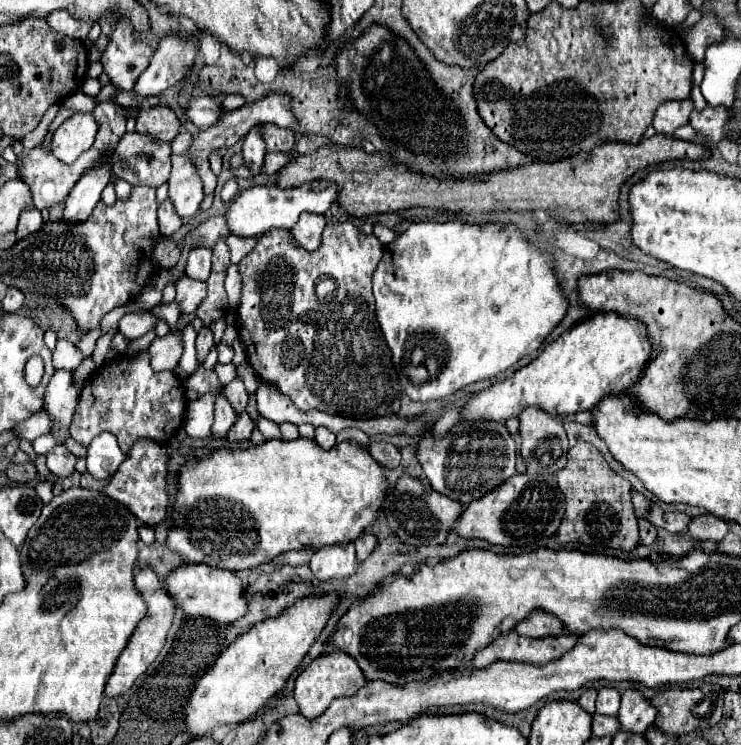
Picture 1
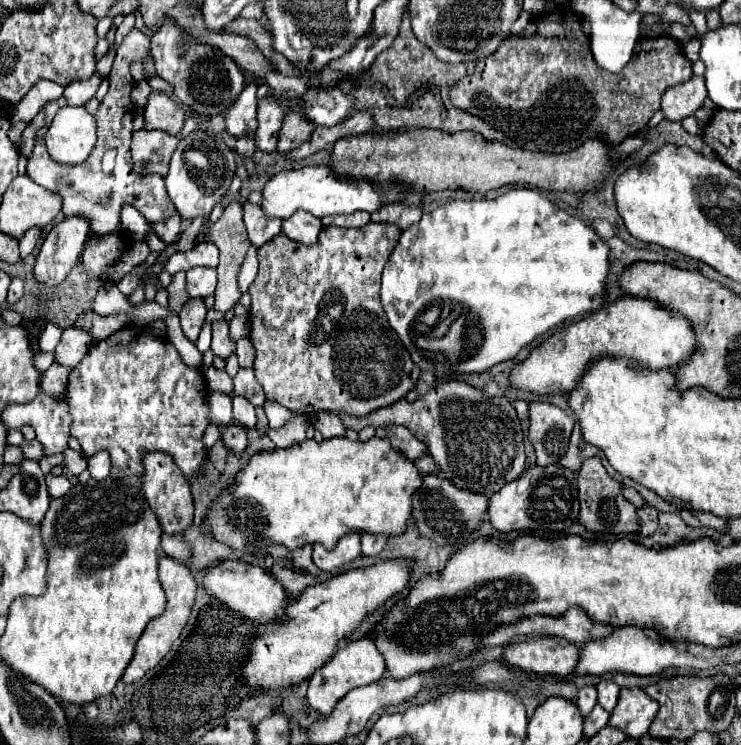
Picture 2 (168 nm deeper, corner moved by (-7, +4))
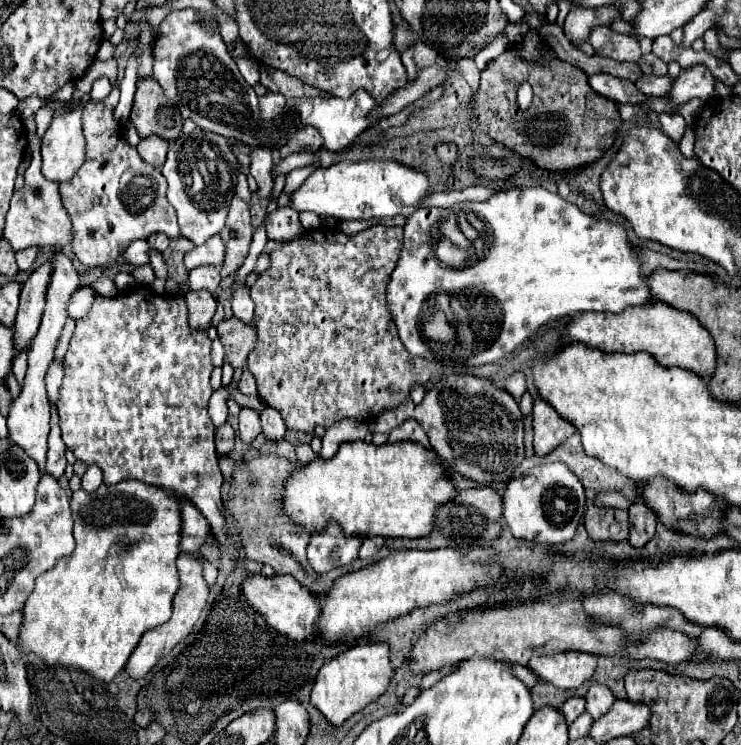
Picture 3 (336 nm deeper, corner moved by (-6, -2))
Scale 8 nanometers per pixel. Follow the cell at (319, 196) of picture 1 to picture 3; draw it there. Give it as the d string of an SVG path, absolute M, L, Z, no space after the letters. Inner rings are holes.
M339 162L329 168L315 170L293 194L291 208L297 212L315 212L317 216L333 216L337 220L391 218L397 214L411 216L417 204L427 196L427 176L399 162Z

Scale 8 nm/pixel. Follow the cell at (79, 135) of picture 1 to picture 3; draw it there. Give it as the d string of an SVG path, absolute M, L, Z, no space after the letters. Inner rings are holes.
M90 92L85 93L81 100L77 112L69 112L69 114L57 114L53 118L53 122L49 124L45 136L43 136L43 146L41 146L41 156L43 156L43 176L47 180L55 180L55 182L69 182L77 170L85 164L85 148L87 148L87 140L83 134L82 110L84 101L90 100Z

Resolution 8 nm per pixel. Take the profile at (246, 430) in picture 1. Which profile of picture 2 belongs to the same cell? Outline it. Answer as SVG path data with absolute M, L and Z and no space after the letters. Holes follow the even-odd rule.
M226 426L222 430L222 442L226 448L230 448L234 454L240 454L246 448L246 430L242 426Z

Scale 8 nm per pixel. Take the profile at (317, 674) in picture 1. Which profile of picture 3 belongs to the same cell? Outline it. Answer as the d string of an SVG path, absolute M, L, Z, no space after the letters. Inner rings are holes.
M367 642L355 644L345 652L337 654L333 660L323 664L315 678L315 686L311 692L311 704L335 726L343 724L349 716L365 708L369 702L377 700L393 678L393 670L389 664L389 646L383 642Z

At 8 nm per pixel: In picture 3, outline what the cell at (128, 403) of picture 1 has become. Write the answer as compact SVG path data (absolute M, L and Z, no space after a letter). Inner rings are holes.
M141 286L119 294L115 300L97 298L93 310L77 320L75 336L63 356L65 378L59 390L57 410L65 446L87 466L97 464L103 470L105 484L139 480L151 486L175 490L203 512L217 534L219 544L231 554L219 496L223 478L217 466L215 428L207 414L207 402L213 394L209 384L213 370L209 352L211 340L207 334L191 332L187 324L183 296L155 294L149 286Z

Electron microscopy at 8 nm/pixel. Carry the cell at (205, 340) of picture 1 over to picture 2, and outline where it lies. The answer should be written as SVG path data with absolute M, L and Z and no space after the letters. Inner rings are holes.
M226 320L212 324L212 352L220 358L228 358L236 352L236 342L232 342L230 338L230 328Z

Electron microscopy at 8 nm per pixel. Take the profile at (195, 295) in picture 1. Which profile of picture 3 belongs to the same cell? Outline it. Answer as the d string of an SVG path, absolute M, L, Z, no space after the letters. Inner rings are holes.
M199 266L189 272L189 288L191 290L209 290L215 292L221 278L221 266Z

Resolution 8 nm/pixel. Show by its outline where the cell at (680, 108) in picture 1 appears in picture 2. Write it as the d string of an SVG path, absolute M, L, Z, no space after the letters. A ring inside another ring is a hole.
M692 76L684 86L670 86L662 98L660 110L668 120L682 120L692 116L706 98L706 86L702 76Z

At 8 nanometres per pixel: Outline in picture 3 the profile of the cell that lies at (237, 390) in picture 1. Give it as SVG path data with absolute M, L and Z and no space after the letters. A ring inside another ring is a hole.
M243 370L243 376L239 380L239 390L247 396L257 396L257 386L255 386L255 378L251 376L249 370Z

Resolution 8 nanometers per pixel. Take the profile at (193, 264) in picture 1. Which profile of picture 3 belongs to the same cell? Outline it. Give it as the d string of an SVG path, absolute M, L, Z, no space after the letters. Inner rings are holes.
M215 234L203 246L197 246L185 254L185 268L193 270L199 266L207 266L207 264L221 264L223 256L225 256L225 244L221 236Z

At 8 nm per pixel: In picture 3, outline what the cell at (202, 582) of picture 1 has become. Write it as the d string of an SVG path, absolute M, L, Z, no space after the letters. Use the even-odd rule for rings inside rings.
M249 574L241 584L241 596L257 614L265 616L267 624L275 628L279 634L291 640L307 640L315 636L315 620L319 618L321 604L293 576L269 578L263 574Z

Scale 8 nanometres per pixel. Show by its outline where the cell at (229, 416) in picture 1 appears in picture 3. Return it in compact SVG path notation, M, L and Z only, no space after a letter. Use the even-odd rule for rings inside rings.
M241 408L239 412L239 438L245 444L251 444L259 432L261 432L261 422L259 422L259 412L253 408Z

